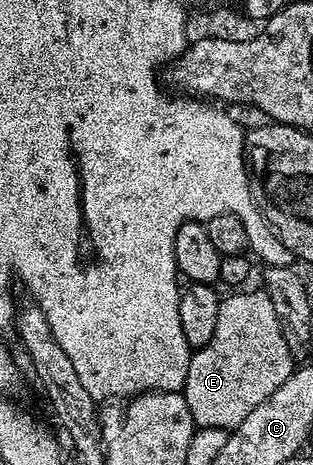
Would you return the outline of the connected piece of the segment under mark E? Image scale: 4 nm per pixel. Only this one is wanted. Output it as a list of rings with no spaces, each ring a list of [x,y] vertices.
[[[237,290],[229,294],[233,296],[226,295],[222,299],[219,306],[219,322],[215,322],[215,338],[211,338],[211,342],[207,342],[207,346],[196,349],[189,357],[183,395],[187,402],[187,410],[191,410],[191,418],[197,428],[223,428],[226,430],[238,428],[243,422],[243,418],[247,418],[247,414],[251,414],[251,410],[255,410],[255,406],[259,406],[263,401],[268,400],[271,394],[275,394],[275,390],[279,390],[279,386],[283,386],[283,382],[287,382],[287,378],[293,373],[295,361],[287,350],[287,342],[283,342],[283,334],[279,330],[279,318],[275,318],[275,306],[271,306],[271,298],[264,290],[245,291],[249,290]]]

